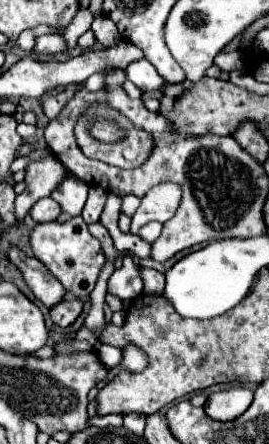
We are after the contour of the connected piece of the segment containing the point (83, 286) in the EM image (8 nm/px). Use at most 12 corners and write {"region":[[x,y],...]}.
{"region":[[82,217],[38,223],[34,257],[84,299],[106,263]]}

